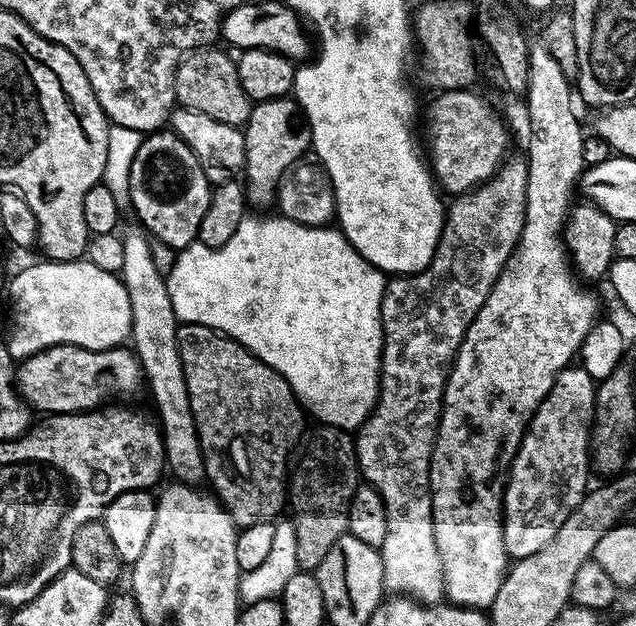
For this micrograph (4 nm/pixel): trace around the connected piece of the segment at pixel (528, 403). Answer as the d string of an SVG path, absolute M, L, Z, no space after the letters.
M534 43L529 50L527 90L523 95L523 101L529 107L529 173L523 234L491 294L483 302L479 314L475 314L453 359L441 399L441 421L437 424L433 457L429 459L435 544L443 565L445 597L461 607L490 609L501 588L509 569L502 532L509 468L535 410L539 410L547 398L557 375L574 363L587 334L599 322L597 315L601 312L601 304L596 294L588 292L575 275L563 239L565 221L575 204L573 192L575 196L581 174L587 167L583 162L586 133L581 132L581 124L577 121L573 96L575 100L570 77L559 70L559 62L547 54L544 44Z

